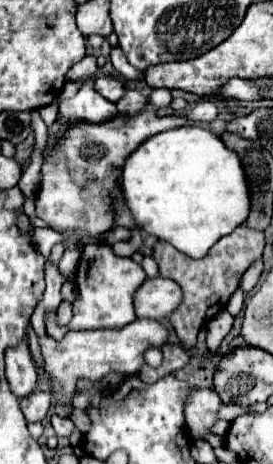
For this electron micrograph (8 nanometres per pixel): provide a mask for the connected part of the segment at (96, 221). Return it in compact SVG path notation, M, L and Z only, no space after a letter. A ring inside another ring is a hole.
M202 100L184 116L156 116L152 110L126 116L118 114L102 124L82 122L72 126L56 136L48 146L42 164L42 184L36 196L36 214L40 220L48 222L54 230L72 230L79 228L94 236L108 232L116 222L114 190L122 172L126 158L150 136L184 126L186 122L212 122L218 114L218 108L212 100Z

